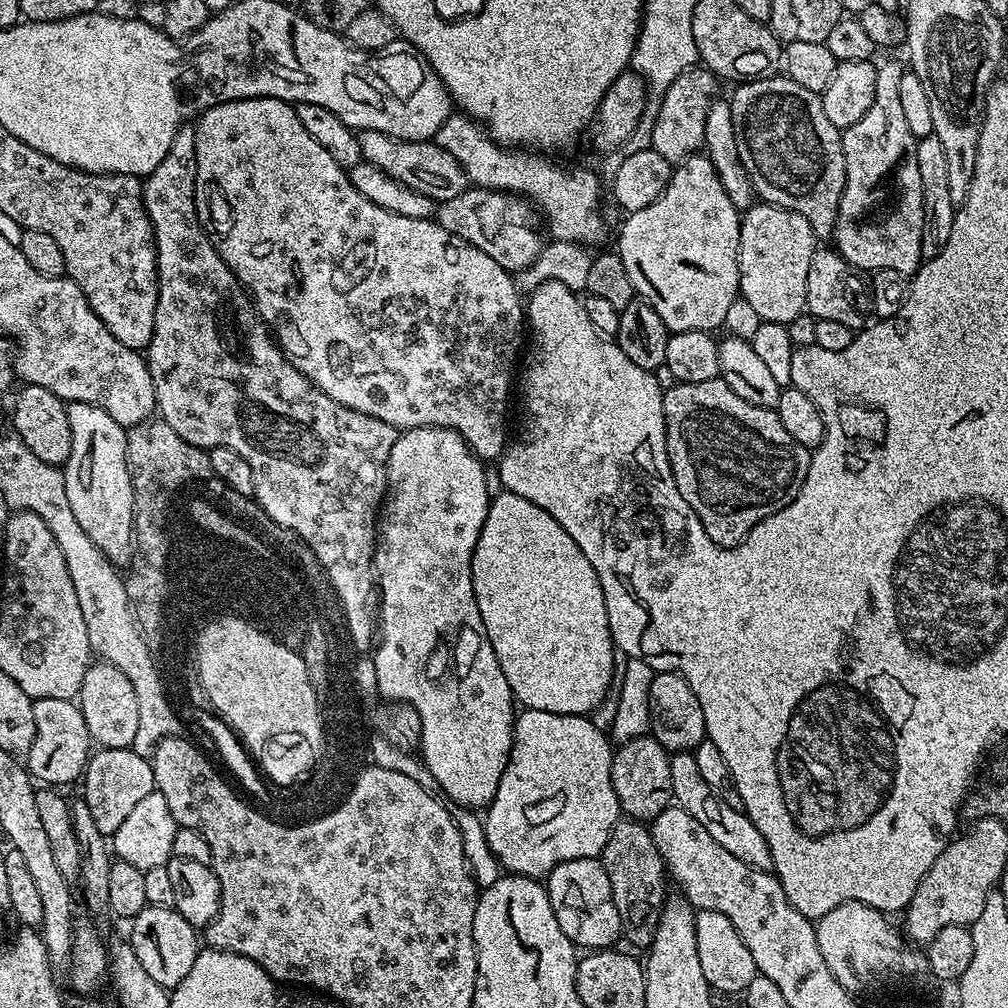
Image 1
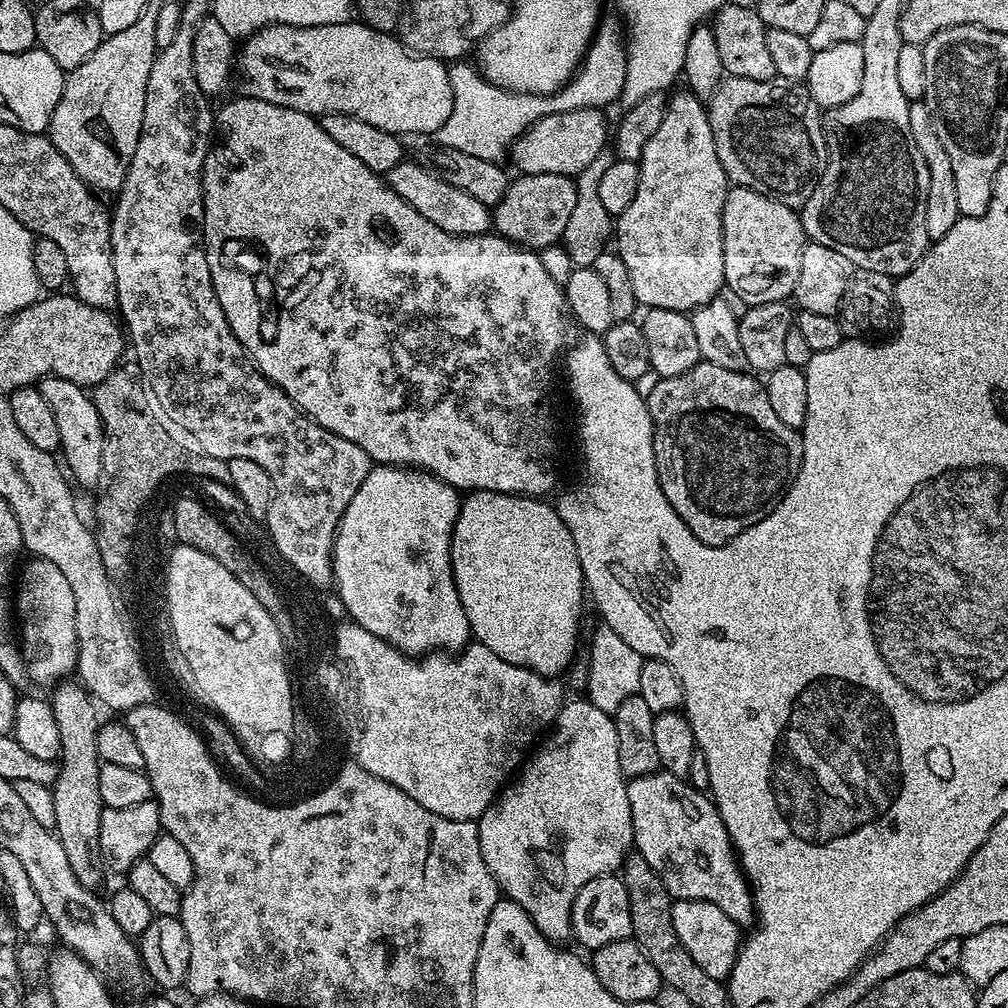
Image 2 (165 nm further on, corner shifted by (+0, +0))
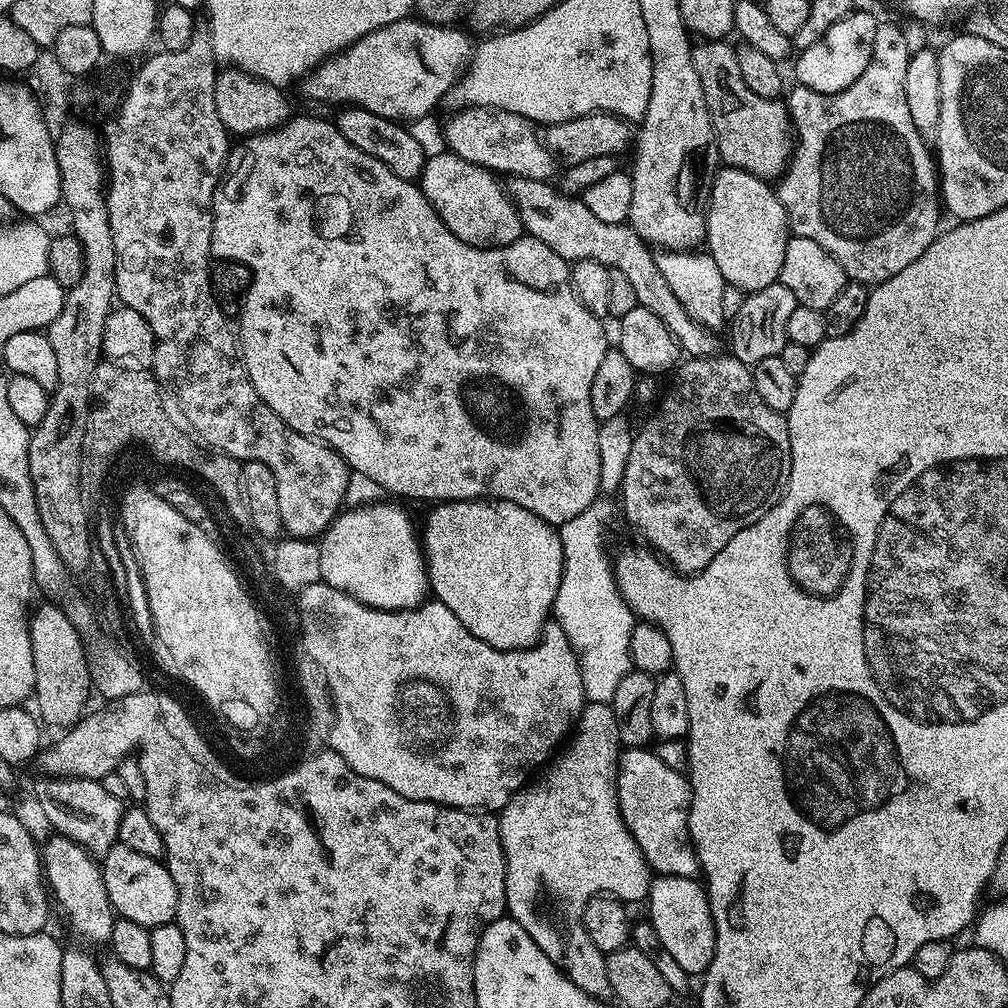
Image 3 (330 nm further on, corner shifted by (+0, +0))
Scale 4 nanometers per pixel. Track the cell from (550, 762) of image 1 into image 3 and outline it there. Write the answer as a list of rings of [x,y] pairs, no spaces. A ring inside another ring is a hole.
[[[585,703],[584,711],[581,712],[579,720],[576,721],[570,739],[559,749],[555,759],[553,759],[535,779],[525,784],[520,791],[514,793],[507,806],[501,808],[498,813],[498,819],[500,821],[500,845],[504,851],[504,865],[506,866],[507,915],[511,917],[511,919],[517,920],[522,926],[522,930],[526,930],[526,934],[530,934],[530,938],[534,938],[534,942],[538,942],[542,954],[546,954],[546,958],[550,958],[550,962],[554,962],[557,970],[562,972],[566,978],[570,978],[570,982],[574,982],[574,986],[578,986],[583,992],[587,993],[588,996],[597,998],[607,997],[610,989],[608,979],[606,978],[605,953],[600,952],[598,946],[594,946],[594,942],[590,942],[590,934],[586,934],[586,930],[584,929],[584,911],[586,910],[586,906],[595,896],[601,894],[615,896],[616,899],[621,902],[629,902],[628,900],[647,901],[648,891],[654,879],[654,873],[652,869],[649,868],[646,858],[638,846],[638,842],[634,842],[634,838],[630,834],[630,830],[626,826],[626,822],[622,818],[620,807],[618,806],[616,765],[620,762],[621,751],[622,745],[618,738],[618,722],[612,713],[611,703]]]

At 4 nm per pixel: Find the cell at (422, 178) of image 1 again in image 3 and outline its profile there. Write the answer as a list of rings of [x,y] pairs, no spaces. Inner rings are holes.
[[[508,176],[506,191],[516,211],[520,214],[520,227],[527,235],[538,238],[538,242],[546,242],[554,254],[569,262],[577,260],[593,260],[602,262],[608,268],[617,268],[626,274],[630,286],[634,286],[636,303],[641,308],[650,310],[650,314],[658,314],[662,322],[666,322],[666,330],[680,345],[689,357],[711,356],[717,351],[716,340],[709,329],[704,328],[690,314],[686,314],[686,306],[674,298],[674,290],[670,290],[670,282],[666,282],[666,274],[658,266],[656,256],[647,240],[644,240],[625,222],[602,222],[590,211],[583,199],[566,196],[552,188],[541,178],[522,178]]]

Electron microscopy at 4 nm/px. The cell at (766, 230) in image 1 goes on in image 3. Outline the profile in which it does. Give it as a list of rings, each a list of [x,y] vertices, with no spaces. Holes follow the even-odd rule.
[[[724,166],[717,171],[716,177],[712,179],[712,192],[708,195],[706,251],[714,258],[714,262],[718,262],[718,270],[722,270],[725,284],[732,284],[747,294],[777,283],[789,235],[788,215],[777,189],[769,181],[761,180],[760,177],[740,168]]]

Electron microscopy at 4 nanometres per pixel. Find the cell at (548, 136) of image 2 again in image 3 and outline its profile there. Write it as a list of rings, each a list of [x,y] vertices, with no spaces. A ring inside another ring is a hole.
[[[465,107],[458,116],[454,117],[449,122],[448,126],[444,130],[445,136],[448,138],[448,144],[446,144],[447,151],[458,154],[458,158],[466,158],[466,162],[474,162],[478,166],[487,168],[489,172],[493,174],[507,174],[508,176],[521,176],[522,178],[534,178],[535,180],[541,179],[542,172],[540,172],[540,144],[542,148],[542,140],[536,137],[536,128],[531,119],[522,114],[514,114],[513,112],[507,112],[506,110],[498,110],[497,108],[469,108]]]

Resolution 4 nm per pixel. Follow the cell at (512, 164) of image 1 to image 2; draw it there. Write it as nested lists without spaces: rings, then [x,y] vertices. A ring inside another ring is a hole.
[[[601,23],[597,27],[592,43],[584,53],[584,62],[575,76],[564,87],[551,96],[535,96],[529,92],[510,92],[491,84],[482,75],[479,67],[468,62],[456,62],[448,68],[452,87],[452,109],[450,118],[434,134],[435,143],[441,148],[462,150],[462,154],[474,154],[474,158],[486,158],[497,162],[505,159],[506,153],[516,139],[531,128],[543,116],[579,108],[607,109],[607,104],[615,105],[620,99],[626,82],[628,50],[626,36],[621,25]]]

